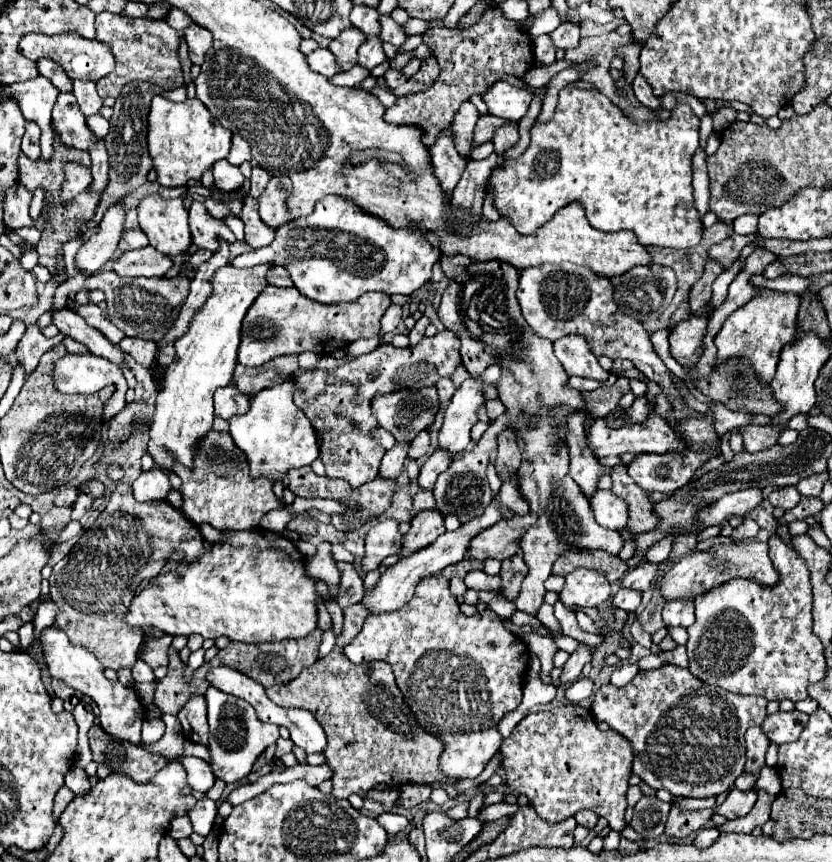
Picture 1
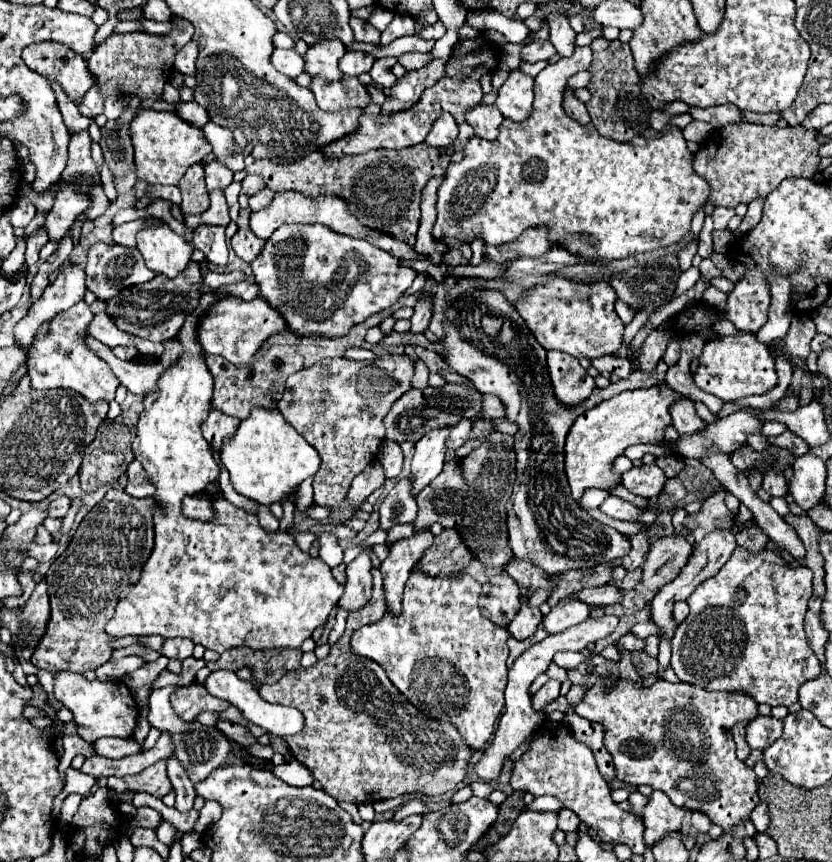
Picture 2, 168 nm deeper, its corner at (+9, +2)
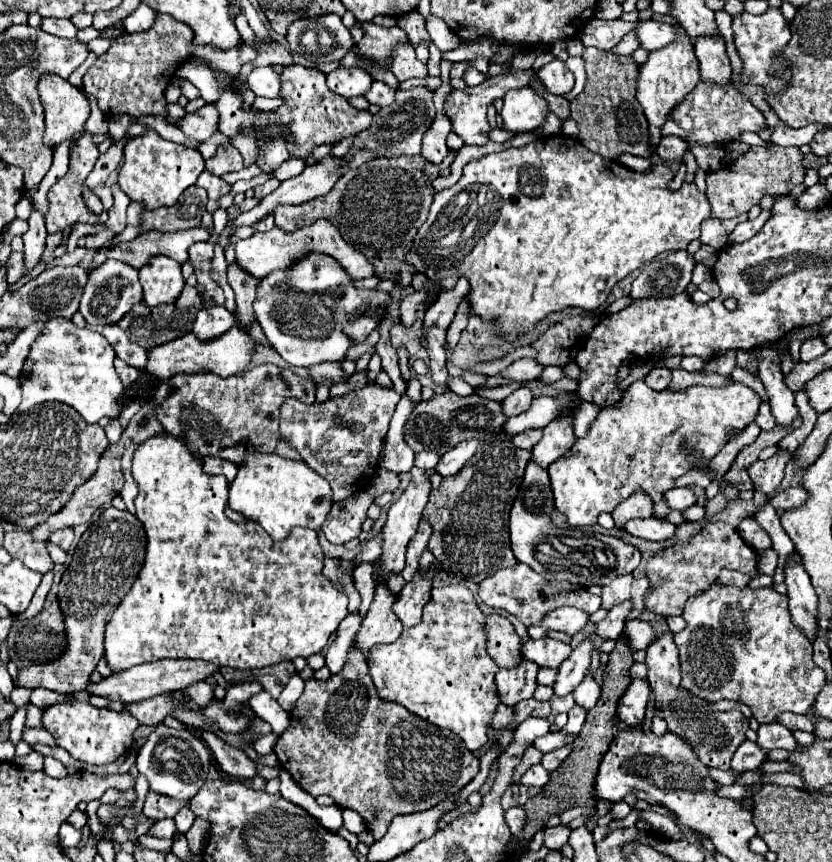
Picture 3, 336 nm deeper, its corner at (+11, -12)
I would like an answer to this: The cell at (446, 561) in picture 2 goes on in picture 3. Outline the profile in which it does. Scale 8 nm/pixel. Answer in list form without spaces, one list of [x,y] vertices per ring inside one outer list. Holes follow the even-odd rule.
[[[432,562],[432,566],[426,572],[426,576],[416,574],[412,578],[412,582],[408,582],[402,588],[398,600],[392,606],[392,612],[396,614],[396,618],[400,618],[402,626],[406,626],[406,628],[416,626],[420,622],[420,618],[422,618],[422,604],[426,604],[430,600],[432,578],[434,578],[432,568],[440,568],[440,566],[436,562]]]

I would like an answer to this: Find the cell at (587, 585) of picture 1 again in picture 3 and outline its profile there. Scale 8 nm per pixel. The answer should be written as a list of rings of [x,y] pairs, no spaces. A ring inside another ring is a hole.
[[[542,638],[542,640],[528,640],[522,646],[522,656],[536,662],[542,668],[558,668],[568,656],[572,648],[564,642]]]

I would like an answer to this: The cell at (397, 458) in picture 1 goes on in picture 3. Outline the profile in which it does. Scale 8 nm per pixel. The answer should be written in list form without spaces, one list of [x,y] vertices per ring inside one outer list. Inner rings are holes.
[[[358,492],[352,494],[352,498],[334,502],[322,526],[326,540],[332,544],[344,544],[352,538],[358,538],[362,522],[366,520],[366,510],[372,502],[374,498],[368,492]]]

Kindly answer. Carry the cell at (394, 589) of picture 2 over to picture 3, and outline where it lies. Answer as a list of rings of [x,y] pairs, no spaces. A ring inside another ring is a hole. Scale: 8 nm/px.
[[[376,586],[376,594],[370,604],[370,610],[366,618],[362,620],[356,640],[352,642],[352,646],[362,650],[364,658],[370,654],[372,646],[392,644],[400,636],[402,626],[400,626],[400,620],[392,612],[394,602],[396,602],[396,596],[392,596],[388,586]]]

